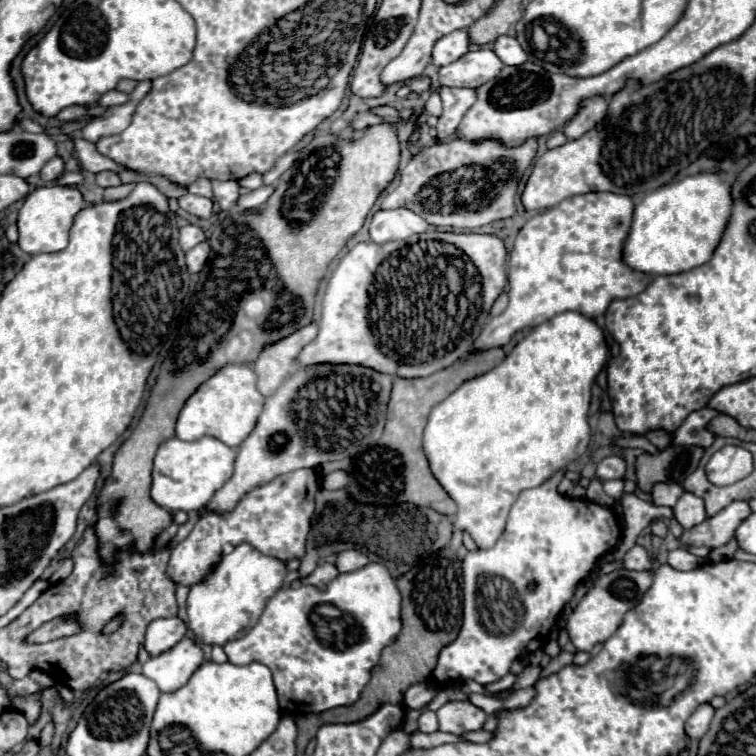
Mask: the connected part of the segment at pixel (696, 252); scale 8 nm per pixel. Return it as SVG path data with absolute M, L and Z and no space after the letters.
M698 173L648 193L634 209L624 263L652 275L684 273L708 263L730 221L730 207L734 207L730 183L720 173Z

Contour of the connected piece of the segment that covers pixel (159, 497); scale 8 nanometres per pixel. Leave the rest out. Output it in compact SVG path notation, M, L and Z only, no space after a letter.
M172 437L158 447L154 457L150 495L166 511L198 511L230 479L234 457L236 451L214 437L202 437L192 443Z

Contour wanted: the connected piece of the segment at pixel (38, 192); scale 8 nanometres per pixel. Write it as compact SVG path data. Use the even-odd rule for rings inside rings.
M50 185L34 189L18 211L18 245L22 251L36 255L36 253L54 253L62 251L68 245L68 231L72 227L74 215L84 207L84 199L78 189L64 187L64 185Z

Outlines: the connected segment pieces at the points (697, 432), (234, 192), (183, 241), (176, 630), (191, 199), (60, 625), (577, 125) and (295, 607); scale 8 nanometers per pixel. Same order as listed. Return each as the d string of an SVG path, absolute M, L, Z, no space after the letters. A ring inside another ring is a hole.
M704 407L700 411L694 411L686 417L686 421L680 425L680 429L674 433L670 445L696 445L696 447L710 447L714 443L714 435L706 429L708 421L720 415L720 411L712 407Z
M214 181L214 197L218 199L222 211L230 211L236 205L240 185L236 181Z
M186 225L186 227L180 229L180 245L182 245L184 251L196 247L196 245L202 243L202 241L204 241L204 231L202 231L200 227L196 227L196 225Z
M178 617L156 619L148 625L144 637L144 649L150 657L156 657L174 647L186 635L186 625Z
M186 193L178 199L178 205L180 205L180 209L184 209L190 215L196 215L200 219L208 219L212 215L212 201L206 197L200 197L200 195Z
M64 615L58 619L52 619L48 623L44 623L42 627L34 629L28 637L26 643L48 643L52 639L60 639L60 637L68 637L74 635L82 629L82 623L76 615Z
M590 97L584 99L576 111L576 115L566 121L564 125L564 135L568 139L578 139L580 135L584 135L586 131L590 131L592 127L596 127L608 109L608 101L604 97Z
M368 563L358 571L340 573L324 591L312 585L302 585L300 589L282 587L270 599L260 621L244 637L228 641L224 645L224 653L234 665L248 665L252 661L264 663L272 671L280 709L288 715L296 715L298 707L306 707L312 713L322 713L332 707L352 705L368 683L370 671L378 663L382 649L392 645L400 633L400 601L400 591L382 563ZM324 603L338 607L342 615L338 619L318 619L318 605Z

